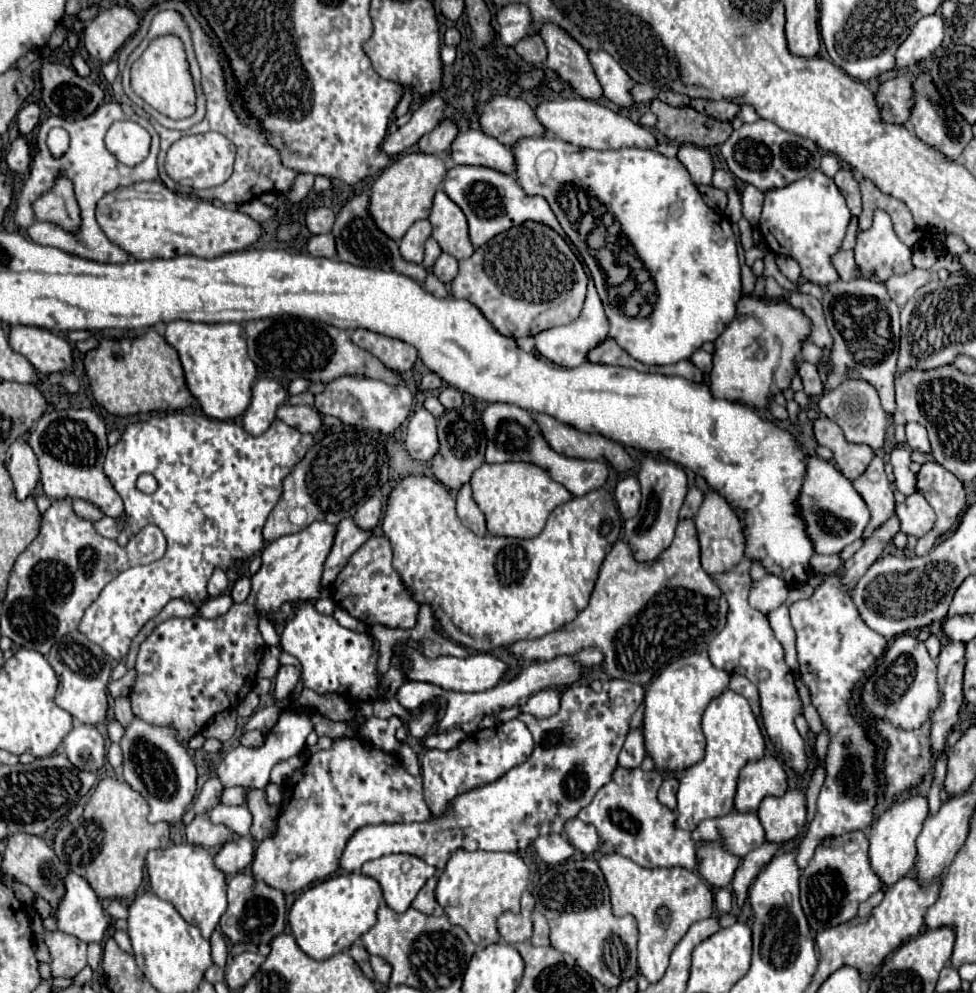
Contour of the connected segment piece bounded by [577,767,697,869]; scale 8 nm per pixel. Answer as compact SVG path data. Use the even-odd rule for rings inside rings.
M621 769L613 773L613 779L601 787L585 809L579 811L579 819L597 827L601 839L601 853L619 853L629 857L641 867L683 867L695 869L697 867L697 853L695 843L691 841L691 831L683 831L675 827L677 815L669 811L665 805L657 801L657 789L661 787L661 773L659 771L643 771L643 769Z

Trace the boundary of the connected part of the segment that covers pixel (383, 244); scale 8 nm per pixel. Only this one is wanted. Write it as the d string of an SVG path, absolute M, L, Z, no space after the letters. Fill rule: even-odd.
M365 193L357 195L349 203L345 203L343 209L337 215L337 221L333 225L333 237L335 237L335 247L337 247L339 261L345 261L345 263L351 263L351 265L357 265L357 267L395 271L395 273L407 275L407 277L423 283L425 277L427 277L427 269L423 265L409 263L399 255L397 243L393 239L389 239L385 233L381 233L377 229L377 225L373 223L373 219L367 211L367 203L369 203L369 197Z

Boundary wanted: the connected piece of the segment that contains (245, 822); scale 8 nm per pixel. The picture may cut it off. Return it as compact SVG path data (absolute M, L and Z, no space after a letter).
M217 805L207 815L209 815L211 823L223 823L233 835L249 835L251 813L245 805L239 805L239 807Z

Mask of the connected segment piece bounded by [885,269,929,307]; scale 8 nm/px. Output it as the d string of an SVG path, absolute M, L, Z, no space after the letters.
M913 269L909 271L907 275L901 275L901 277L895 277L895 279L889 279L885 283L889 295L895 299L895 303L899 307L903 307L907 303L907 299L921 287L929 281L929 271L923 271L923 269Z

